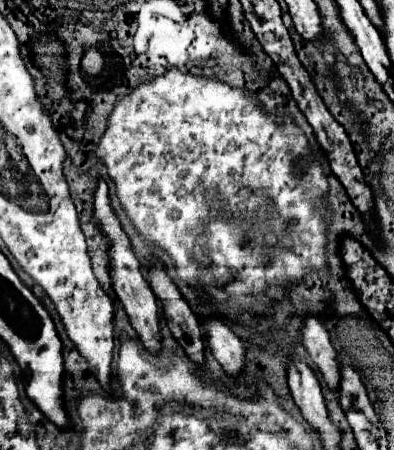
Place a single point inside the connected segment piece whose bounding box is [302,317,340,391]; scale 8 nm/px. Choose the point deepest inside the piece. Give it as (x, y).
(316, 340)

